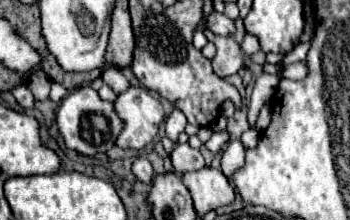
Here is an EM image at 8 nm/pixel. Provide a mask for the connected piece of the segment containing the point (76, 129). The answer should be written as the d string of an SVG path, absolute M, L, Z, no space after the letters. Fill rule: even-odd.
M78 87L68 97L62 99L58 113L56 113L56 125L64 139L64 145L68 149L74 149L76 153L90 155L90 157L94 157L98 153L106 153L114 145L118 133L122 131L122 121L118 119L114 105L108 101L102 101L92 87ZM88 113L98 113L98 115L106 117L106 121L110 125L108 141L94 145L94 143L88 143L82 139L80 123L82 123L82 117Z

